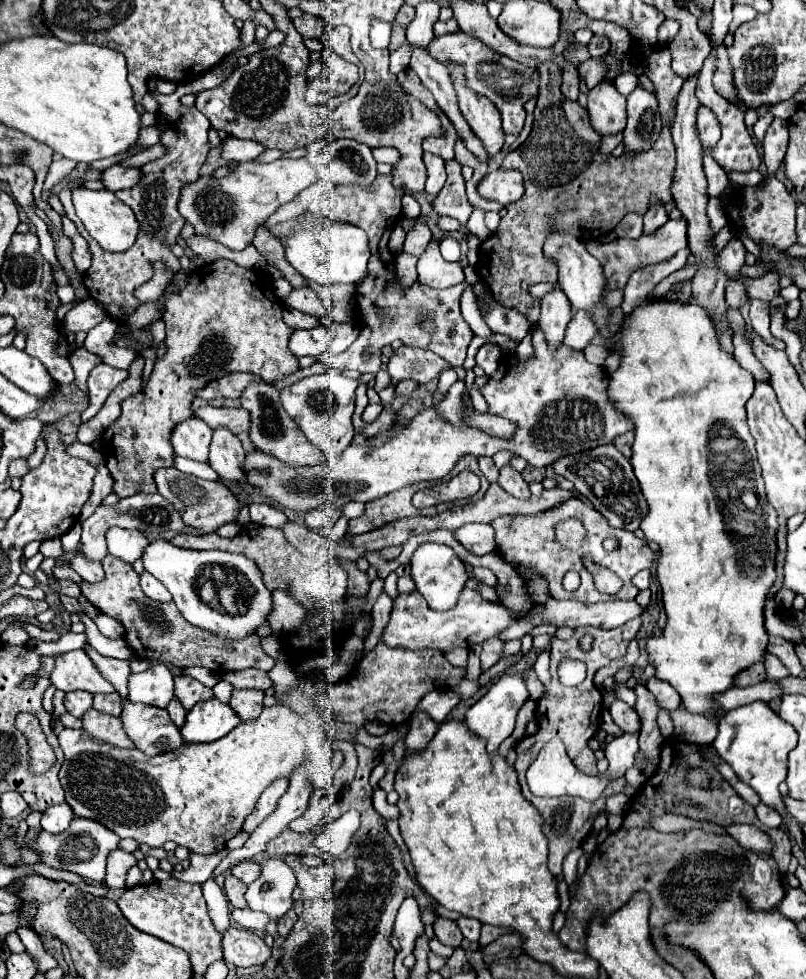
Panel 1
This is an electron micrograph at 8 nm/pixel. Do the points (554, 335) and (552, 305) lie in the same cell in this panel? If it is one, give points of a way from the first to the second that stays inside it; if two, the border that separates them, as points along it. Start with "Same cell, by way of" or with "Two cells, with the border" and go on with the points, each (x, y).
Same cell, by way of (551, 320)

